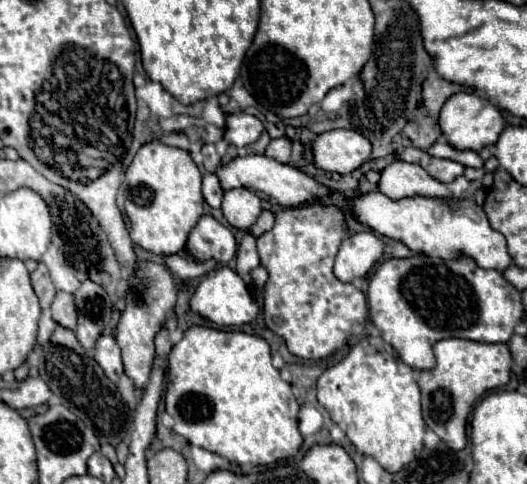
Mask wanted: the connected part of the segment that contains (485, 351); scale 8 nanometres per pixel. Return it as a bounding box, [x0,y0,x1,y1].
[417,338,511,450]

